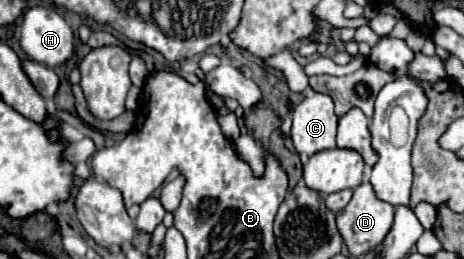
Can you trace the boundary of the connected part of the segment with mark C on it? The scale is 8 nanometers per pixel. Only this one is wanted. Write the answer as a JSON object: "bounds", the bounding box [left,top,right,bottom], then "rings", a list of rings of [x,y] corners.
{"bounds":[292,93,338,155],"rings":[[[314,93],[294,109],[292,143],[300,155],[314,155],[336,147],[338,117],[330,95]]]}

